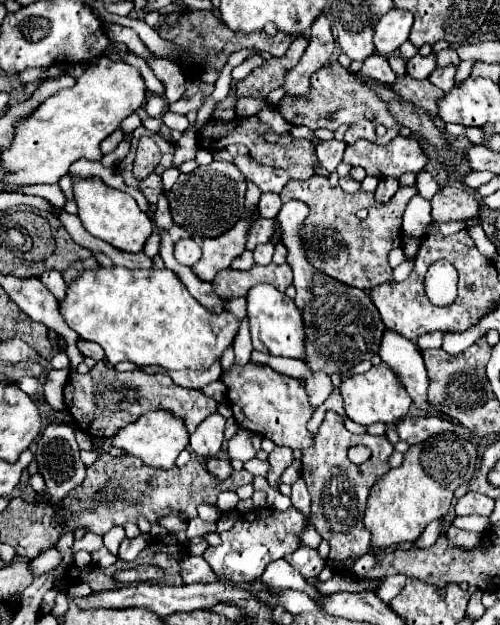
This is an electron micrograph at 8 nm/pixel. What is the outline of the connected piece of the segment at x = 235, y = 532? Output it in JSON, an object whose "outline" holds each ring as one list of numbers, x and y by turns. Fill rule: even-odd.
{"outline":[[290,507,288,511,276,511,276,509,254,509,248,515,242,515,238,523,226,531,220,533,222,543,216,547,208,547,204,551,204,559,216,573,216,577,232,583,252,583,262,577,266,565,270,561,282,559,288,553,294,553,294,549,300,545,300,531,306,525,304,515]]}

